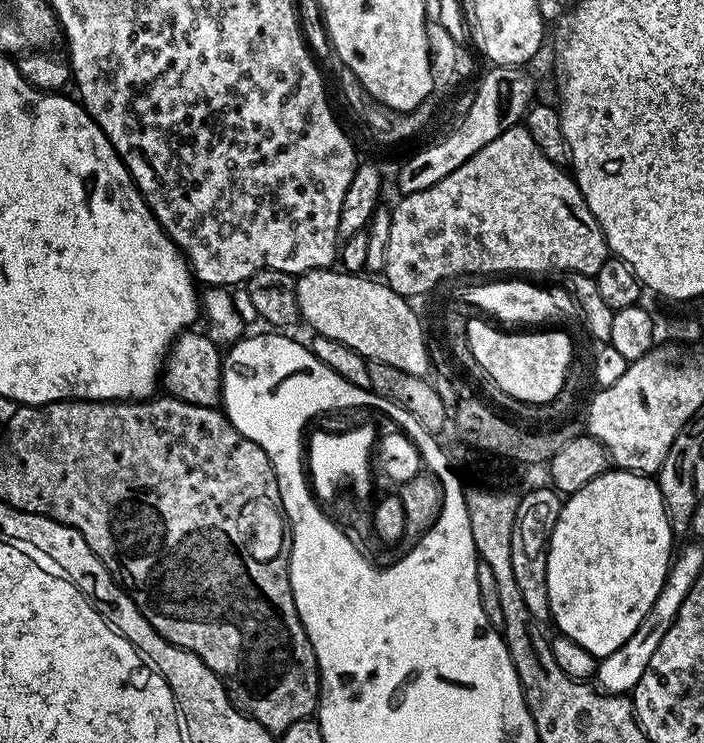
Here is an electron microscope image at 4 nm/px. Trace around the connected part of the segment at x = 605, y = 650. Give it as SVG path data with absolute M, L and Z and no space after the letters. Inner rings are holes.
M609 470L598 478L594 478L586 486L582 486L582 490L571 493L563 501L563 508L558 522L554 526L554 534L550 538L550 546L548 547L550 610L552 611L551 619L556 620L557 626L560 627L557 629L563 635L569 636L574 642L578 642L578 646L586 646L586 650L590 650L590 654L594 654L598 658L614 654L614 650L618 650L618 646L622 646L622 642L626 642L626 638L630 638L630 634L634 634L638 630L642 618L646 618L650 606L654 606L654 602L668 577L668 570L674 555L672 543L674 543L672 527L664 509L664 499L660 493L659 483L647 475L623 470Z

